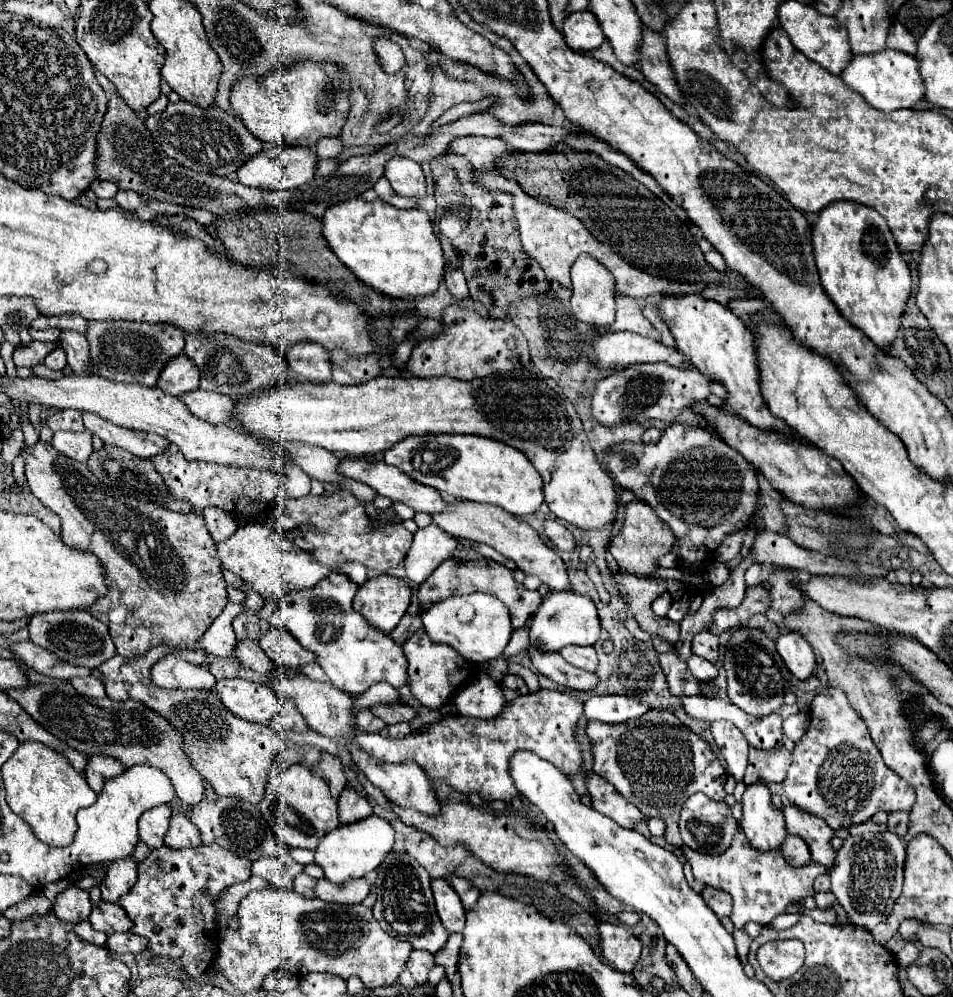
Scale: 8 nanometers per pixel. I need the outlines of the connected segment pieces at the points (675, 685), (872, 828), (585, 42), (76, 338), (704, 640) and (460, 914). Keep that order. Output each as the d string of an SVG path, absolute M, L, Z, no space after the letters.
M660 654L658 660L660 660L660 666L662 666L664 674L666 674L670 692L674 696L700 694L700 688L698 688L700 682L688 672L686 662L680 656L676 656L676 654Z
M872 820L864 823L854 824L849 827L849 832L852 836L862 835L868 832L884 832L887 830L887 824L876 824Z
M590 10L572 12L564 22L564 40L574 52L594 50L604 42L604 32Z
M64 330L60 334L60 344L68 354L68 366L74 370L78 376L92 376L92 360L88 352L88 340L84 334L78 334L74 330Z
M700 632L692 640L692 652L696 656L702 656L710 662L716 662L718 658L718 636L712 632Z
M446 878L432 880L432 892L436 900L436 910L444 928L448 928L448 932L462 932L466 922L466 910L460 898L456 896L454 888L450 886L450 882Z

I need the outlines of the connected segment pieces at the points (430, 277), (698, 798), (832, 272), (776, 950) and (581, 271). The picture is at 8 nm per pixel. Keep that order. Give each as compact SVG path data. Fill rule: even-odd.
M354 198L328 208L322 222L324 236L340 262L344 262L366 286L386 296L430 296L444 280L446 260L442 244L434 234L430 216L420 208L398 210L384 200L366 202Z
M694 794L686 800L682 806L682 816L680 816L680 834L686 846L690 846L696 852L706 852L706 854L722 854L732 838L740 832L738 820L732 816L732 808L726 802L716 802L704 794Z
M838 200L820 210L818 220L812 224L812 248L816 268L822 280L822 286L830 300L836 304L838 312L856 328L860 328L876 346L888 348L896 338L900 328L900 314L904 312L908 294L910 294L910 268L904 256L898 250L898 244L886 224L886 220L874 210L858 202Z
M797 939L768 942L758 948L758 964L774 981L790 978L802 967L802 962L804 944Z
M580 256L572 266L572 286L570 306L576 320L588 322L596 328L608 328L614 324L614 276L602 264L592 256Z

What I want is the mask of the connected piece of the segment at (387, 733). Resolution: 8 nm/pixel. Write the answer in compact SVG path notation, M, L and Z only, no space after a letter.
M400 722L400 724L386 726L384 730L380 730L380 736L384 736L384 738L404 738L410 730L412 730L412 728L410 728L408 722Z

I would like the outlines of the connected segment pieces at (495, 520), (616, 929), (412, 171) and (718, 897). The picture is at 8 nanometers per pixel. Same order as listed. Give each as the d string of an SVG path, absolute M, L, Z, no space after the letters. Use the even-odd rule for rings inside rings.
M458 502L458 504L452 504L452 508L448 508L440 514L434 514L432 520L442 530L452 532L452 536L466 538L466 540L478 540L478 542L492 546L502 556L512 560L516 564L516 568L522 570L526 576L540 578L540 582L546 584L550 590L566 590L570 584L564 560L538 536L538 532L532 526L514 518L512 514L504 512L498 506L476 504L476 502Z
M600 922L600 948L608 964L620 972L632 972L634 964L640 958L642 942L630 934L622 924Z
M392 158L386 164L388 182L394 192L404 198L426 198L426 182L422 166L410 158Z
M706 886L706 888L702 890L702 898L704 898L704 902L714 910L714 914L716 914L718 918L730 916L730 912L732 912L732 898L730 898L730 894L720 892L720 890L712 888L712 886Z

